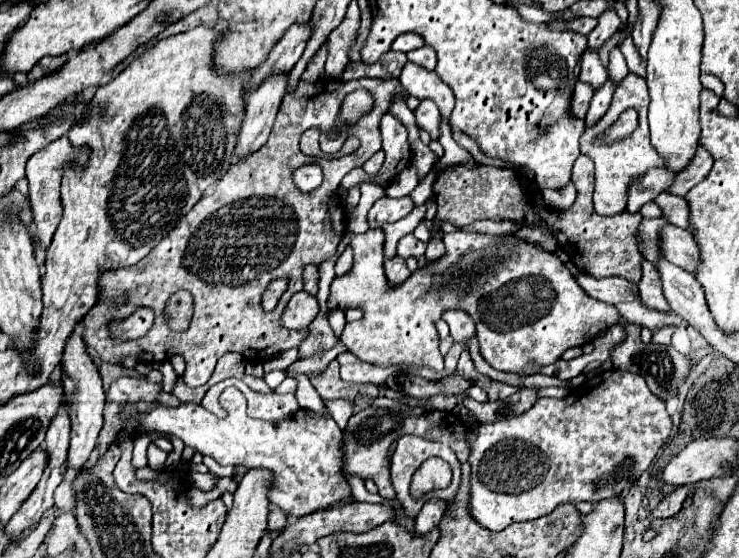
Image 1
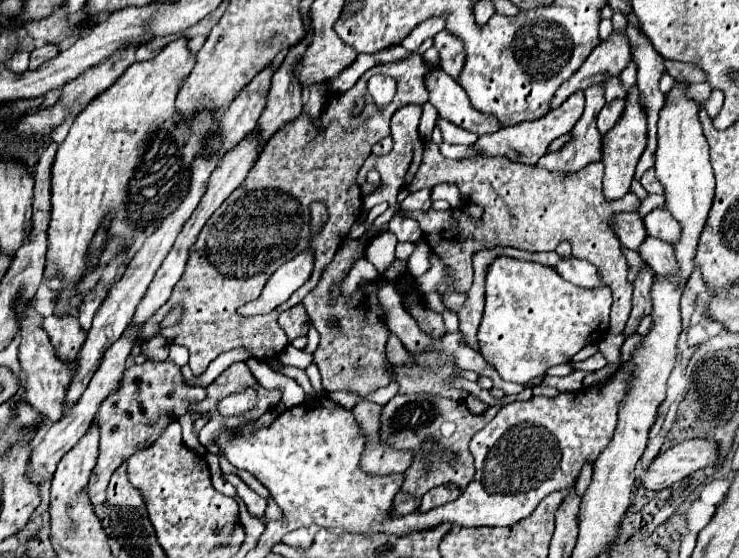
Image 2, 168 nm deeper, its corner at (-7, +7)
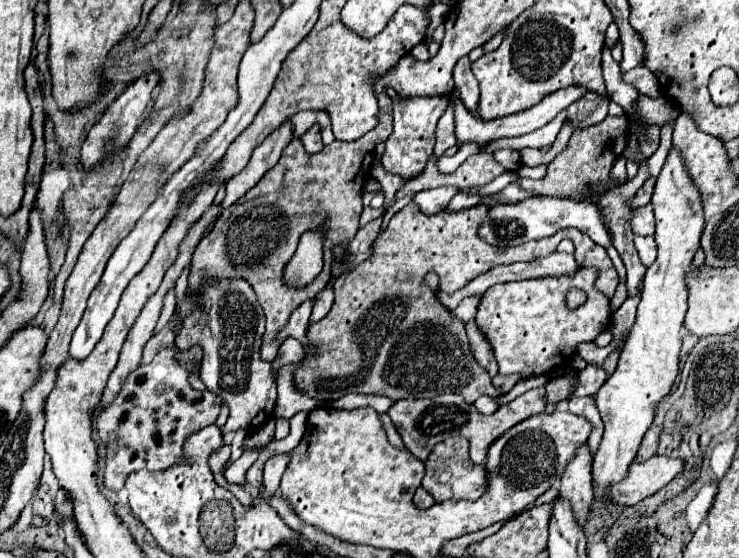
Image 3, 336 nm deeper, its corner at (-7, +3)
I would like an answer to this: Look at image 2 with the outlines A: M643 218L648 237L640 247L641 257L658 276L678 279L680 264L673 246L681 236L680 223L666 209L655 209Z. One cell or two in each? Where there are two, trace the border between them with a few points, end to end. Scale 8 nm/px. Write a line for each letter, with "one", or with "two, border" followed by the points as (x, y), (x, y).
A: two, border (648, 236), (660, 238), (673, 245)

